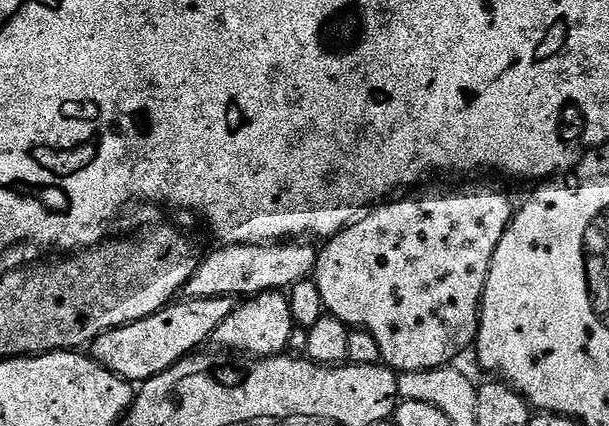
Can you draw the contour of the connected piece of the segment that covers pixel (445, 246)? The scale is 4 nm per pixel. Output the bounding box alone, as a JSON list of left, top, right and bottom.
[312,188,516,374]

